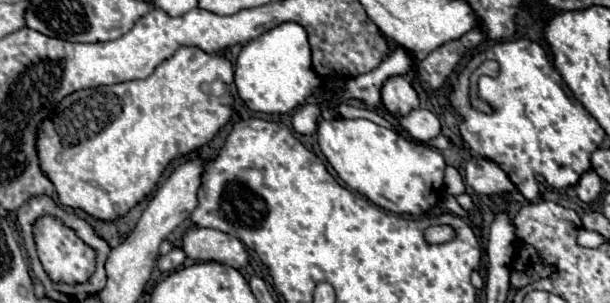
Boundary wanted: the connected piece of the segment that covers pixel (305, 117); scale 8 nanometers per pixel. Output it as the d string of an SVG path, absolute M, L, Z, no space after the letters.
M306 103L292 115L292 127L300 135L312 135L316 131L318 117L322 113L322 105L318 103Z

